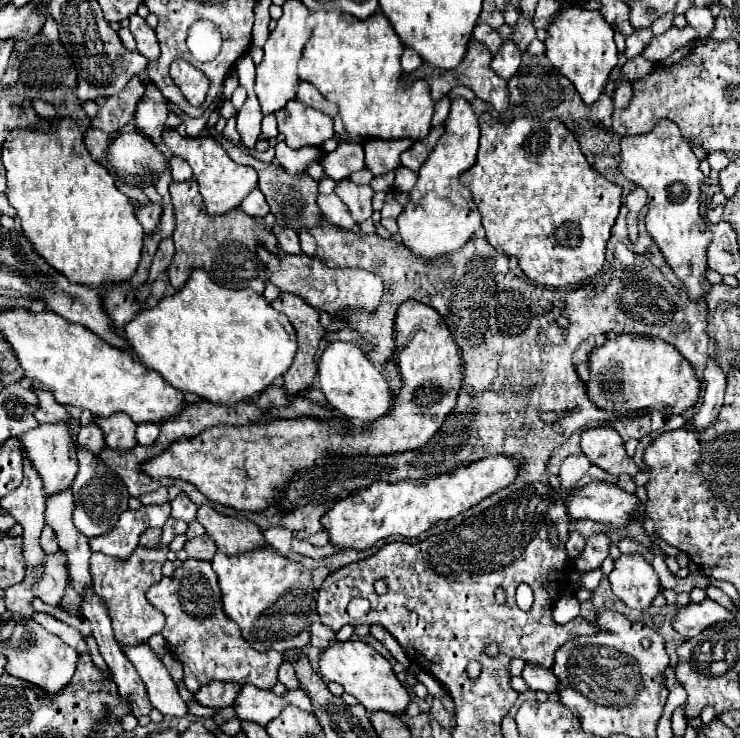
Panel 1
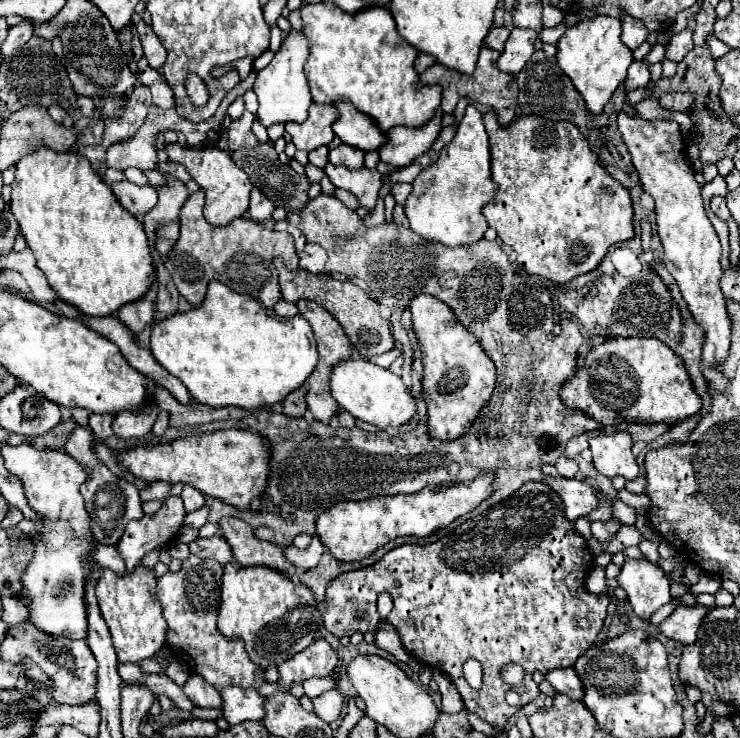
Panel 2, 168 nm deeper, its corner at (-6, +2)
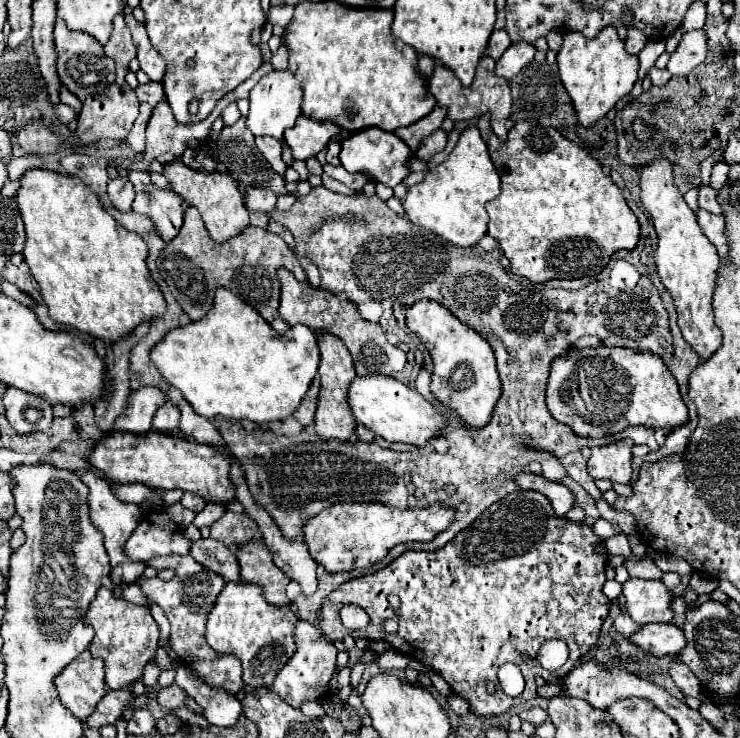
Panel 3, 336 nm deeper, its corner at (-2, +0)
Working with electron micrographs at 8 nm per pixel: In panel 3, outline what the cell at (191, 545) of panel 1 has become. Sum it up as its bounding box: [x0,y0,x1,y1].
[190,538,240,582]

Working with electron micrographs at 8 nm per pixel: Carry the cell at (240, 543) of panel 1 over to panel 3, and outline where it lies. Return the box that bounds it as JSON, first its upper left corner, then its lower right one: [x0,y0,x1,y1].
[236,542,290,606]

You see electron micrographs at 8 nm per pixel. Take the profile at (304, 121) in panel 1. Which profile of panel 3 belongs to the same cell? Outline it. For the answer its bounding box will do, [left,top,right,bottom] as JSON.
[284,116,340,160]

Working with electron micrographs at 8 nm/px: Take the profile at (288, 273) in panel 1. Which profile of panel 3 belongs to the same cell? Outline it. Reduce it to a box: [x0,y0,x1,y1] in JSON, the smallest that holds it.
[278,268,406,376]

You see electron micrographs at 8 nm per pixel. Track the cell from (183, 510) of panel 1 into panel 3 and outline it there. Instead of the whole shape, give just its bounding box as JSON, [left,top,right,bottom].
[182,494,206,512]

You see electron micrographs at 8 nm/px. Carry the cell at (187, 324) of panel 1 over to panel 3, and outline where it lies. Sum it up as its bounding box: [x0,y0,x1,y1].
[150,288,320,424]

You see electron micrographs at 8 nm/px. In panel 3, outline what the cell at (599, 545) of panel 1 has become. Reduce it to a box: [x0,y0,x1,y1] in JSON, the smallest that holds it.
[592,518,620,538]

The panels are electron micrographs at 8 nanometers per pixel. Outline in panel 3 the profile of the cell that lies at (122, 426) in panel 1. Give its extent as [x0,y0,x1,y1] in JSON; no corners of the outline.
[116,388,166,434]

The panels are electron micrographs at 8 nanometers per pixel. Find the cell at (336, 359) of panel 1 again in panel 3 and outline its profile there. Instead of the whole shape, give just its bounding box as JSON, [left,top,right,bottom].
[348,374,444,448]

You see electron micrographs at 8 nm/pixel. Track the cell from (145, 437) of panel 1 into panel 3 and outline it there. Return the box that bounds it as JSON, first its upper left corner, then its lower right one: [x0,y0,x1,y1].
[152,402,180,432]

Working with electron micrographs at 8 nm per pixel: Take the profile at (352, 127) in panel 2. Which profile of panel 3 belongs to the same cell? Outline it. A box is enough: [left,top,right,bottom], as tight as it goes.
[340,126,412,188]

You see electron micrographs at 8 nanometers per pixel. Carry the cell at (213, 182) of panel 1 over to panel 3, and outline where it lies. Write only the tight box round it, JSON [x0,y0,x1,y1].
[164,160,248,242]

